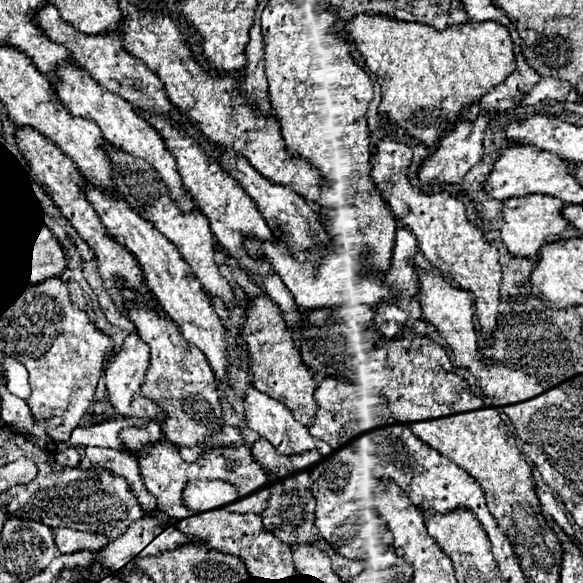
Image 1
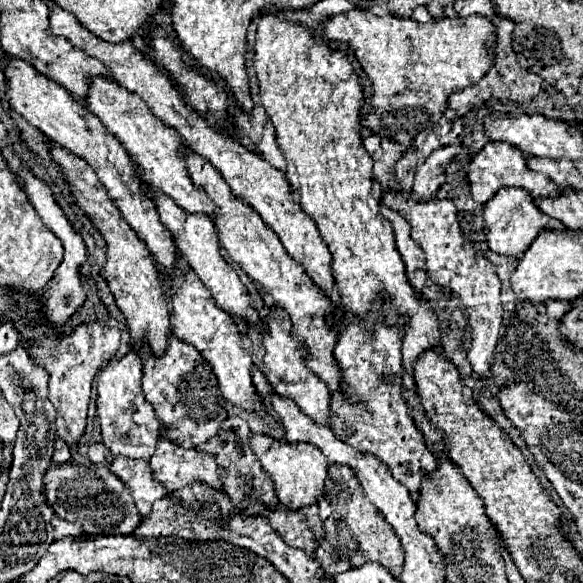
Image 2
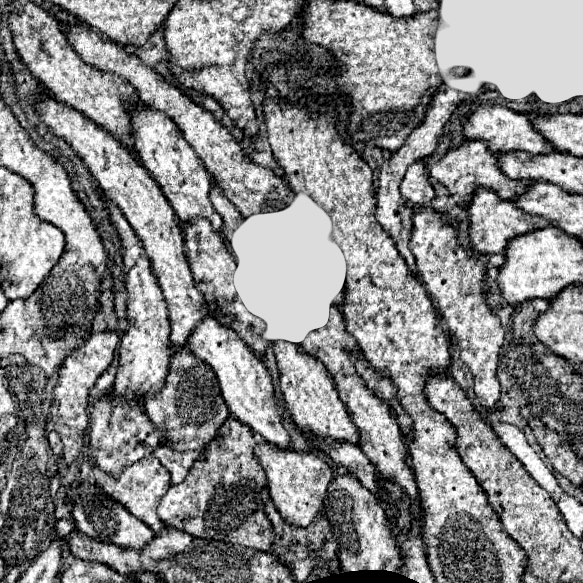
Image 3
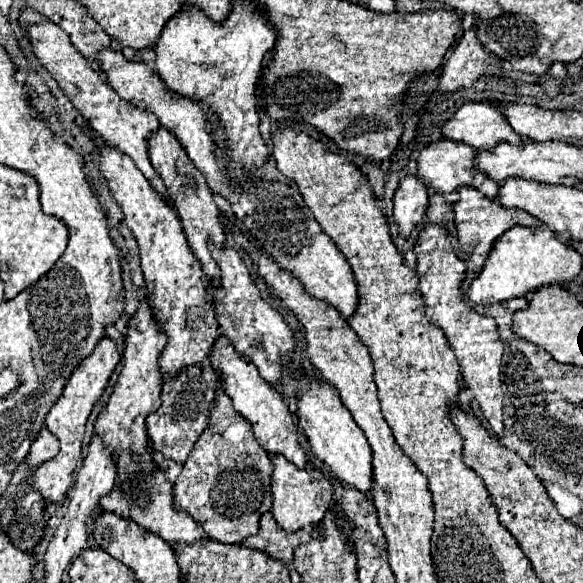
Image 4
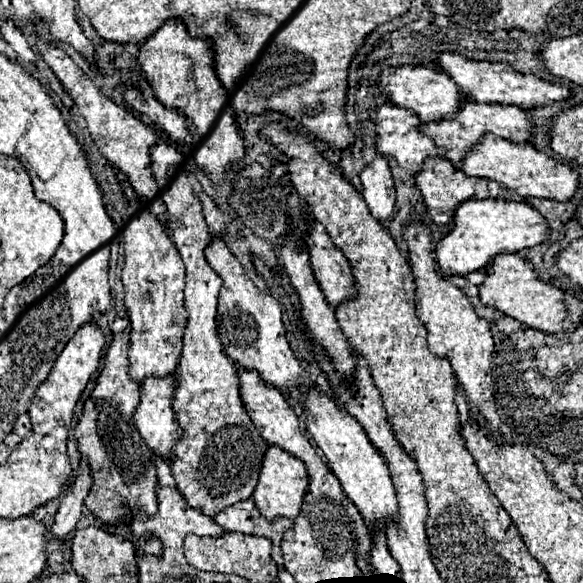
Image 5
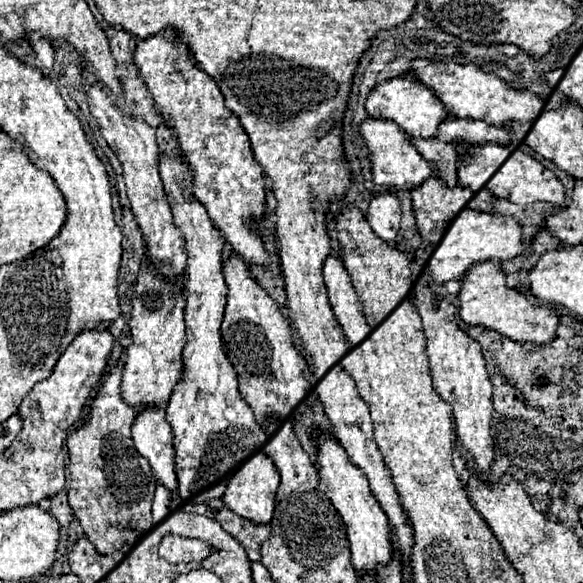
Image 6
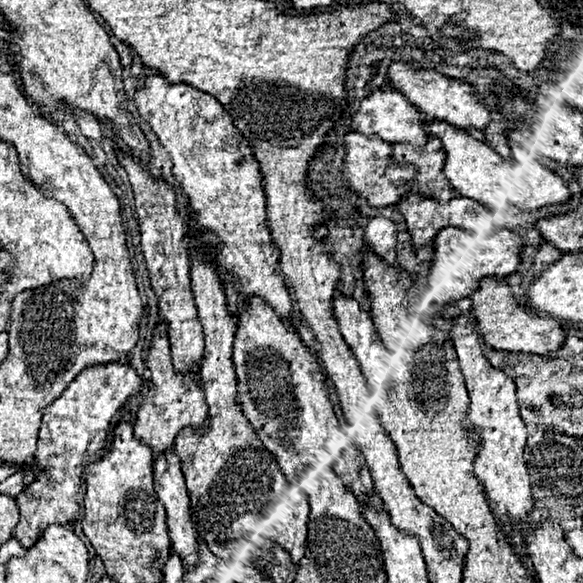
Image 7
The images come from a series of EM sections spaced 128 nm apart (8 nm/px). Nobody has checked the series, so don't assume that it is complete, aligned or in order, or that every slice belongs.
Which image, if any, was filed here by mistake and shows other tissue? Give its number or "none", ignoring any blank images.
none

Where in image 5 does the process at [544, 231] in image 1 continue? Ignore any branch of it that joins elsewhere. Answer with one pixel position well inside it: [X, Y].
[443, 186]

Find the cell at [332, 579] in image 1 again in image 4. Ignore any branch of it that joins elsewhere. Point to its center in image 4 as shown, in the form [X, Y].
[226, 485]

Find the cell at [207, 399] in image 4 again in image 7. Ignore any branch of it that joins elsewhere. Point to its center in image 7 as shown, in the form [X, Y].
[168, 478]

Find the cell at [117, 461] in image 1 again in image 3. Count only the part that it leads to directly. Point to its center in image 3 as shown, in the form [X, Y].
[140, 489]

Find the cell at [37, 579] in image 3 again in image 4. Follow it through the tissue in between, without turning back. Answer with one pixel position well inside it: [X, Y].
[96, 480]

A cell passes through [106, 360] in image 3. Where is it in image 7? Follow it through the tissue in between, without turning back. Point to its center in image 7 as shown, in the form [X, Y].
[73, 428]

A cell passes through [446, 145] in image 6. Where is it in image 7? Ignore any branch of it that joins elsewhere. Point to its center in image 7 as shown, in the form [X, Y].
[428, 159]

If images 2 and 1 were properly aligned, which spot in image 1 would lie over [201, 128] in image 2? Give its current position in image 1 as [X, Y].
[203, 136]

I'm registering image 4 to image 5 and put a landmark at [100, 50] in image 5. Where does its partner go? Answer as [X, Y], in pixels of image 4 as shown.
[114, 56]

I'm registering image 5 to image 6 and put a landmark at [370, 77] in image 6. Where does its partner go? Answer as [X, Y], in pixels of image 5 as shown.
[350, 60]

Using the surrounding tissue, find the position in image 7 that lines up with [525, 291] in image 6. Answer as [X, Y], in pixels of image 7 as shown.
[550, 305]

